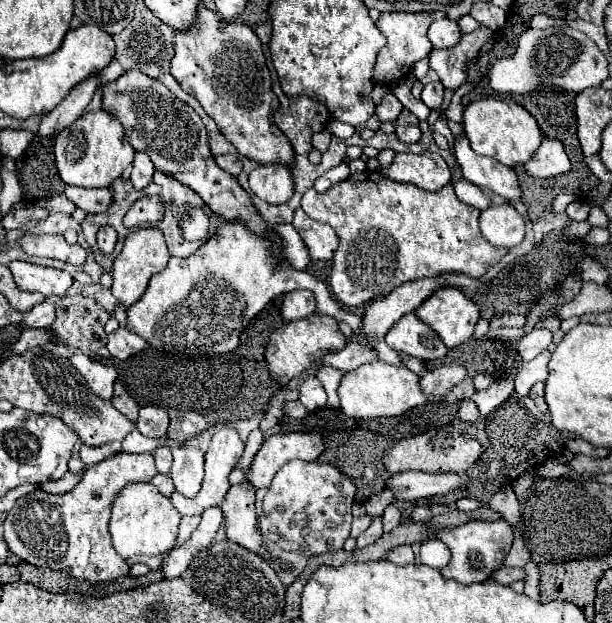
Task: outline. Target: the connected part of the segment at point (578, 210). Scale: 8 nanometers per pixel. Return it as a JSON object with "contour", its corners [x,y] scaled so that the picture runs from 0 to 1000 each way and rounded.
{"contour":[[[944,319],[931,326],[926,332],[928,347],[938,355],[958,353],[964,339],[964,331],[958,326],[948,326]]]}

